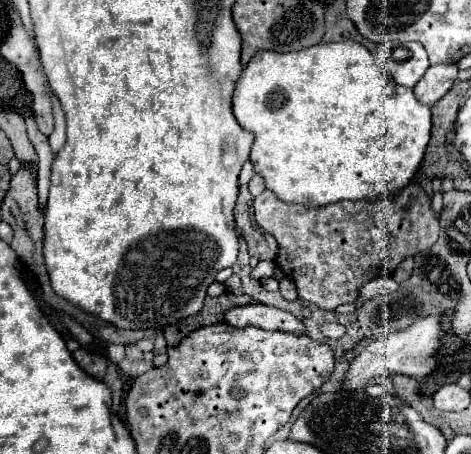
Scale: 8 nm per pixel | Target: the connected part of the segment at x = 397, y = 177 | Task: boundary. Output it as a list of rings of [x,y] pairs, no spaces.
[[[330,42],[330,44],[316,44],[316,46],[312,46],[312,48],[304,48],[304,50],[294,50],[294,52],[274,52],[274,50],[258,50],[256,52],[256,56],[244,66],[244,70],[242,70],[242,74],[240,74],[240,78],[238,78],[238,82],[236,82],[236,90],[234,90],[234,102],[232,102],[232,108],[234,108],[234,116],[236,116],[236,120],[240,122],[240,126],[244,126],[246,130],[250,130],[252,134],[254,134],[254,144],[252,144],[252,152],[250,152],[250,162],[254,164],[254,170],[256,170],[256,174],[260,174],[264,180],[266,180],[266,188],[268,190],[272,190],[280,200],[284,200],[284,202],[292,202],[292,204],[308,204],[308,206],[326,206],[326,204],[332,204],[332,202],[340,202],[340,200],[360,200],[360,198],[368,198],[368,200],[374,200],[374,198],[378,198],[380,194],[386,194],[386,192],[392,192],[392,190],[402,190],[412,178],[414,178],[414,174],[418,172],[418,168],[420,168],[420,162],[422,162],[422,158],[424,158],[424,150],[426,150],[426,144],[428,144],[428,140],[430,140],[430,126],[432,126],[432,122],[430,122],[430,108],[426,106],[426,104],[422,104],[416,96],[414,96],[414,92],[412,92],[412,88],[404,88],[404,86],[400,86],[400,84],[396,84],[396,82],[392,82],[392,78],[388,76],[388,72],[384,71],[386,74],[378,74],[376,72],[376,65],[382,69],[382,66],[378,64],[378,60],[376,60],[376,52],[378,52],[378,46],[375,50],[370,54],[368,50],[366,50],[366,46],[362,46],[362,44],[358,44],[358,42]]]

